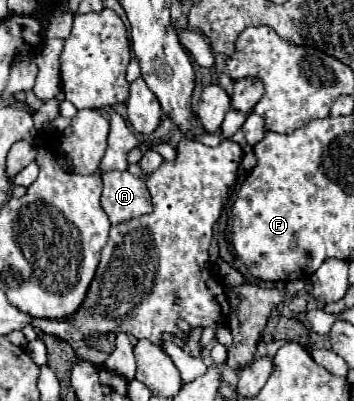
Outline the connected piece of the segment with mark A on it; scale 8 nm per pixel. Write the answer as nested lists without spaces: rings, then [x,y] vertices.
[[[127,170],[113,171],[112,175],[104,174],[101,206],[107,212],[111,224],[121,224],[135,216],[149,214],[151,200],[145,180]]]

